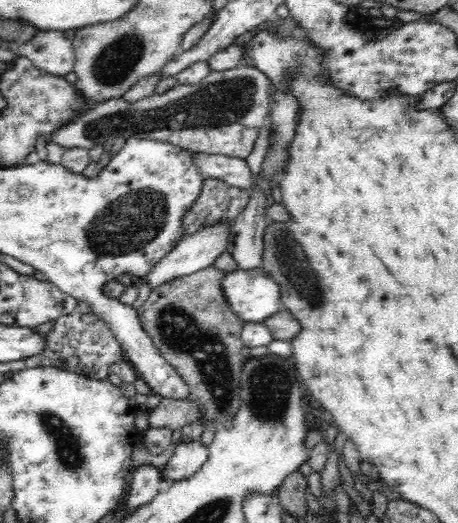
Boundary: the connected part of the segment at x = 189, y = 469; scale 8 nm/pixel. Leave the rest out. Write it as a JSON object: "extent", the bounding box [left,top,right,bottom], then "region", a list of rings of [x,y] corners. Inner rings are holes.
{"extent":[159,440,208,482],"region":[[[200,440],[178,443],[175,446],[174,454],[159,469],[161,480],[172,479],[174,482],[180,482],[189,479],[200,470],[208,455],[208,447],[204,446]]]}

